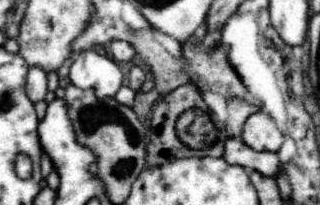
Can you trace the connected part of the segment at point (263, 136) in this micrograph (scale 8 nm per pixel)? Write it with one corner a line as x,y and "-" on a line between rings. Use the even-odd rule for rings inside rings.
265,111
249,115
249,119
243,125
241,137
249,147
257,151
277,151
283,143
283,133
279,131
275,119

